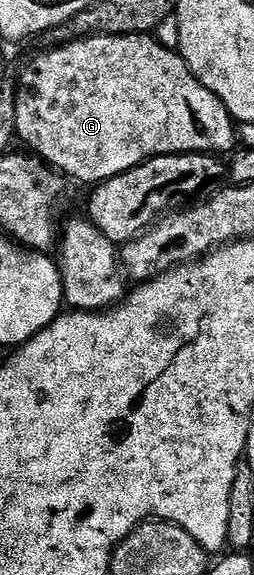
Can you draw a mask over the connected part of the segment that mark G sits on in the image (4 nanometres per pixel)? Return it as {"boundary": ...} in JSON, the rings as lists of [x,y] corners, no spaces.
{"boundary":[[[95,35],[89,39],[74,39],[71,43],[52,45],[41,55],[36,55],[28,63],[28,68],[18,78],[16,89],[16,104],[18,105],[18,129],[16,130],[19,142],[25,143],[31,154],[41,158],[49,167],[69,180],[77,179],[80,183],[95,185],[104,183],[110,177],[118,177],[139,163],[153,159],[159,155],[180,154],[229,154],[235,150],[238,140],[236,138],[236,123],[229,110],[222,101],[206,89],[193,75],[177,50],[163,47],[152,35]]]}

